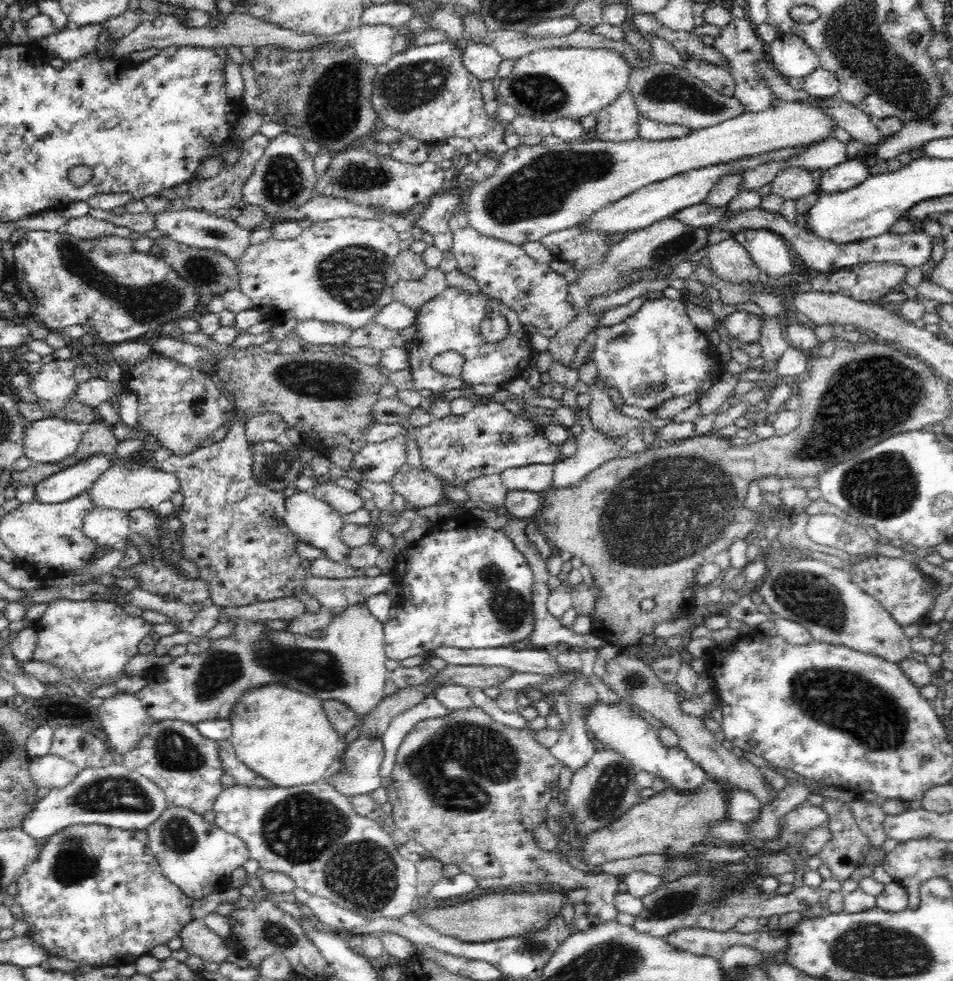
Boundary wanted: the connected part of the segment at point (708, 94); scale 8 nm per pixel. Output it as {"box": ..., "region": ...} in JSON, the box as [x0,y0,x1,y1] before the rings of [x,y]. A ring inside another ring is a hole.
{"box":[627,62,746,131],"region":[[[658,62],[652,66],[632,69],[629,74],[627,89],[632,93],[638,113],[648,120],[660,124],[684,126],[692,131],[704,130],[710,126],[730,120],[746,113],[744,106],[734,96],[726,96],[712,90],[704,82],[694,78],[683,65],[673,65]]]}

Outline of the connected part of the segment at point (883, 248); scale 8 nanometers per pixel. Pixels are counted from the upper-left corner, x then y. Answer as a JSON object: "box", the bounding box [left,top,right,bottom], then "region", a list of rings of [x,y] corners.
{"box":[669,202,935,274],"region":[[[702,202],[684,208],[684,210],[680,210],[680,212],[676,212],[675,215],[669,217],[682,220],[694,228],[700,228],[700,226],[712,227],[714,230],[727,230],[728,232],[732,232],[732,234],[736,231],[752,229],[772,231],[783,237],[789,244],[790,249],[795,250],[809,268],[818,270],[820,274],[829,274],[853,265],[870,262],[896,263],[908,269],[923,266],[932,257],[932,249],[935,243],[935,238],[928,236],[926,233],[906,232],[906,234],[894,234],[893,232],[886,232],[880,236],[862,240],[860,243],[834,244],[816,237],[816,235],[804,229],[804,227],[790,224],[780,213],[766,213],[760,207],[752,208],[752,210],[738,210],[738,212],[727,214],[723,206],[716,208]]]}

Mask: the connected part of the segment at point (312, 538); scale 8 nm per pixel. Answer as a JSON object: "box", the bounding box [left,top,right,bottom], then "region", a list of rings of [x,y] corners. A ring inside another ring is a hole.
{"box":[283,490,350,564],"region":[[[297,490],[292,496],[285,498],[285,517],[283,519],[289,530],[298,535],[300,541],[324,551],[324,557],[334,560],[334,562],[347,564],[347,554],[350,548],[339,537],[339,532],[345,525],[342,515],[324,500],[316,498],[312,492]]]}

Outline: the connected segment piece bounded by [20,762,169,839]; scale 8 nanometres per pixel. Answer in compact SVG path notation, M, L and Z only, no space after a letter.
M123 763L109 764L104 768L79 769L76 778L64 786L64 788L50 789L48 795L38 799L34 808L24 816L20 828L34 839L48 838L56 834L58 830L72 826L72 824L101 824L110 828L121 828L122 830L147 830L154 820L158 820L164 808L168 806L164 791L149 778L130 770Z

